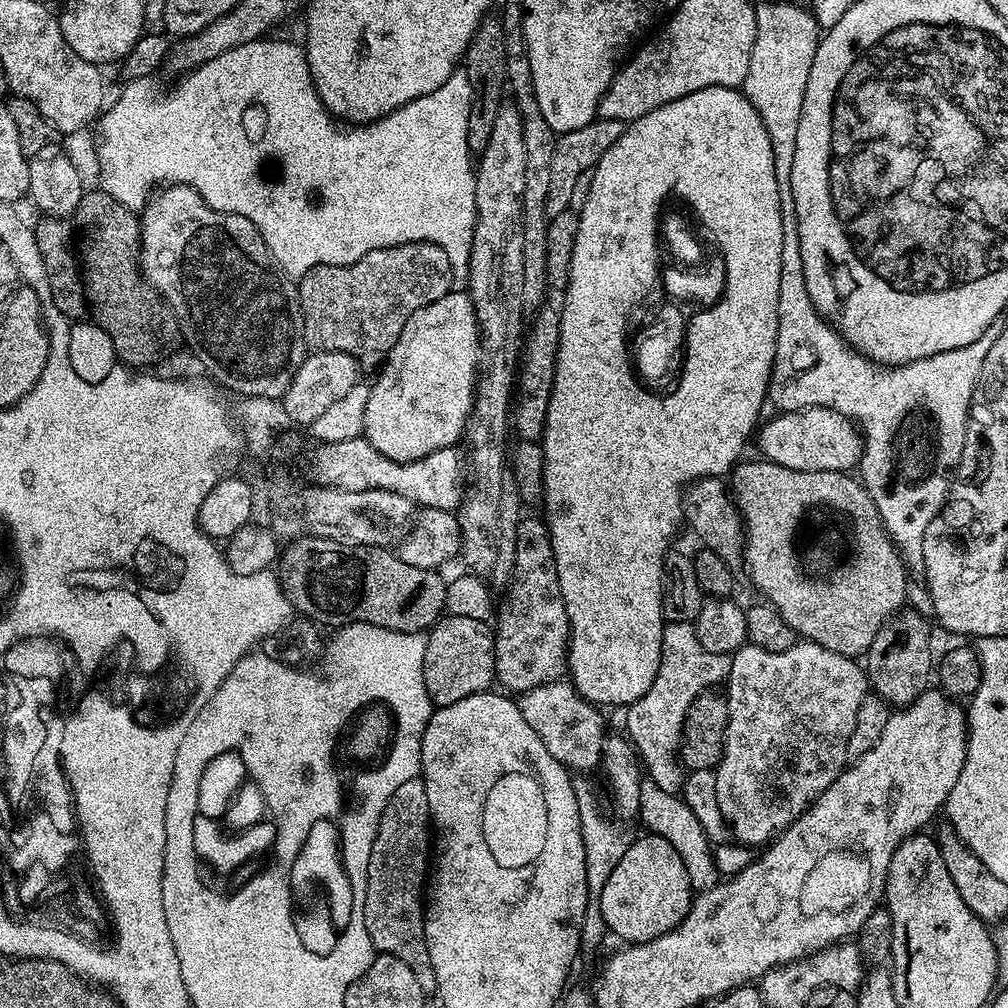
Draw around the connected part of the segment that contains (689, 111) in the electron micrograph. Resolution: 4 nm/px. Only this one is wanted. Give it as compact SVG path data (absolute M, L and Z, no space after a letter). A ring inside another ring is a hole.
M707 88L707 89L706 89L706 90L698 90L698 91L697 91L697 92L695 92L695 93L694 93L694 94L686 94L686 95L685 95L685 96L683 96L683 97L682 97L682 98L678 98L678 99L677 99L677 100L675 100L675 101L674 101L674 102L670 102L670 103L669 103L669 104L664 104L664 105L663 105L663 106L662 106L662 107L661 107L661 108L655 108L655 110L654 110L654 111L653 111L653 112L648 112L648 113L647 113L647 114L645 114L645 116L642 116L642 117L640 117L640 121L642 121L642 122L643 122L643 123L644 123L644 124L646 124L646 134L648 134L648 136L650 136L650 138L652 138L652 148L656 148L656 150L658 150L658 154L660 154L660 156L662 156L662 158L664 158L664 160L666 160L666 164L668 164L668 176L654 176L654 174L652 174L652 172L650 172L650 170L648 170L648 168L646 168L646 166L644 166L644 164L642 164L642 162L640 162L640 160L636 160L636 158L634 158L634 156L632 156L632 154L630 154L630 152L628 152L628 150L626 150L626 148L624 148L624 146L622 146L622 142L621 142L621 140L619 140L619 141L618 141L618 143L617 143L617 144L615 144L615 145L614 145L614 146L613 146L613 148L612 148L612 149L610 149L610 151L609 151L609 152L607 152L607 154L605 154L605 155L604 155L604 156L601 156L601 158L600 158L600 161L598 161L598 163L597 163L597 164L596 164L596 166L595 166L595 168L593 168L593 169L591 169L591 171L592 171L592 181L591 181L591 182L590 182L590 188L589 188L589 194L588 194L588 196L587 196L587 198L586 198L586 199L585 199L585 202L584 202L584 205L583 205L583 206L582 206L582 208L581 208L581 209L580 209L580 211L579 211L579 212L578 212L578 222L577 222L577 234L576 234L576 237L575 237L575 238L574 238L574 240L573 240L573 250L572 250L572 257L571 257L571 258L570 258L570 260L569 260L569 266L568 266L568 268L567 268L567 285L566 285L566 291L565 291L565 292L564 292L564 293L563 293L563 296L562 296L562 297L564 297L564 308L563 308L563 307L561 307L561 308L560 308L560 309L559 309L559 313L560 313L560 337L559 337L559 338L558 338L558 346L557 346L557 347L556 347L556 373L555 373L555 374L554 374L554 382L553 382L553 383L552 383L552 402L551 402L551 404L549 404L549 405L548 405L548 413L547 413L547 414L546 414L546 418L545 418L545 419L544 419L544 435L543 435L543 437L542 437L542 447L543 447L543 449L544 449L544 494L543 494L543 497L542 497L542 509L543 509L543 508L544 508L544 513L542 513L542 516L543 516L543 519L544 519L544 520L545 520L545 521L546 521L546 523L547 523L547 525L548 525L548 533L549 533L549 534L550 534L550 538L551 538L551 539L552 539L552 549L553 549L553 550L554 550L554 562L555 562L555 563L556 563L556 573L557 573L557 574L558 574L558 582L559 582L559 583L560 583L560 593L561 593L561 594L562 594L562 598L563 598L563 599L564 599L564 610L565 610L565 612L566 612L566 614L567 614L567 615L568 615L568 627L569 627L569 629L570 629L570 639L569 639L569 642L568 642L568 659L567 659L567 661L566 661L566 672L567 672L567 675L568 675L568 676L569 676L569 677L570 677L570 676L571 676L571 675L572 675L572 677L570 677L570 683L571 683L571 685L572 685L572 687L573 687L573 688L575 688L575 689L576 689L576 691L577 691L577 692L579 692L579 693L580 693L580 695L581 695L581 696L583 696L583 697L584 697L584 699L586 699L586 700L588 700L588 701L590 701L590 703L591 703L591 704L595 704L595 705L597 705L597 706L611 706L611 705L613 705L613 704L626 704L626 705L630 705L630 704L633 704L633 703L634 703L634 701L636 701L636 700L637 700L637 699L638 699L638 698L642 698L642 694L646 694L646 690L650 690L650 682L654 682L654 674L658 674L658 662L659 662L659 661L660 661L660 659L661 659L661 658L662 658L662 634L663 634L663 633L664 633L664 625L665 625L665 623L666 623L666 621L665 621L665 619L664 619L664 615L663 615L663 614L662 614L662 590L663 590L663 589L664 589L664 584L663 584L663 582L661 582L661 580L660 580L660 579L661 579L661 578L662 578L662 574L663 574L663 573L664 573L664 557L665 557L665 556L667 556L667 555L669 555L669 552L670 552L670 547L669 547L669 548L668 548L668 543L670 543L670 542L671 542L671 540L672 540L672 535L674 535L674 534L675 534L675 532L676 532L676 527L678 527L678 526L679 526L679 524L680 524L680 520L681 520L681 524L682 524L682 517L683 517L683 516L684 516L684 505L683 505L683 503L682 503L682 501L683 501L683 499L684 499L684 497L685 497L685 495L686 495L686 488L685 488L685 486L688 486L688 485L691 485L691 484L692 484L692 483L693 483L693 482L700 482L700 481L703 481L703 480L704 480L704 479L705 479L705 478L704 478L704 477L703 477L703 476L716 476L716 475L718 475L718 474L719 474L719 472L720 472L720 468L721 468L721 470L722 470L722 471L724 471L724 474L728 474L728 473L731 473L731 471L732 471L732 469L733 469L733 468L735 468L735 467L737 467L737 464L738 464L738 461L739 461L739 460L736 460L736 459L738 459L738 458L739 458L739 456L740 456L740 455L742 455L742 454L743 454L743 452L744 452L744 443L746 443L746 442L747 442L747 440L748 440L748 435L750 435L750 434L751 434L751 432L752 432L752 431L753 431L753 432L752 432L752 435L753 435L753 433L755 433L755 432L756 432L756 431L757 431L757 428L758 428L758 421L759 421L759 420L760 420L760 419L761 419L761 416L760 416L760 411L762 411L762 410L763 410L763 408L764 408L764 404L765 404L765 405L766 405L766 397L767 397L767 394L768 394L768 383L769 383L769 382L770 382L770 381L771 381L771 380L772 380L772 367L773 367L773 366L774 366L774 354L775 354L775 353L776 353L776 343L777 343L777 342L778 342L778 286L779 286L779 285L780 285L780 283L781 283L781 282L782 282L782 214L781 214L781 213L780 213L780 211L779 211L779 210L778 210L778 178L777 178L777 177L776 177L776 171L775 171L775 170L774 170L774 150L773 150L773 149L772 149L772 147L771 147L771 146L770 146L770 134L766 134L766 126L765 126L765 125L764 125L764 123L763 123L763 122L762 122L762 118L761 118L761 117L760 117L760 115L759 115L759 114L758 114L758 110L754 110L754 106L753 106L753 105L752 105L752 103L751 103L751 102L750 102L750 101L749 101L749 100L748 100L748 98L747 98L747 96L745 96L745 95L744 95L744 93L743 93L743 91L740 91L740 90L737 90L737 89L734 89L734 88ZM653 246L654 246L654 284L668 284L668 288L670 288L670 290L672 290L672 292L664 292L664 306L654 306L654 308L652 308L652 322L640 322L640 324L638 324L638 326L640 326L640 328L692 328L692 336L688 336L688 372L684 372L684 384L680 384L680 392L676 392L676 393L674 393L674 394L666 394L666 395L665 395L665 396L651 396L651 395L650 395L650 394L638 394L638 393L637 393L637 392L634 392L634 391L631 391L631 390L627 390L627 387L626 387L626 386L625 386L625 384L624 384L624 382L622 382L622 383L621 383L621 384L619 384L619 385L618 385L618 388L616 388L616 394L610 394L610 393L608 393L608 392L606 392L606 390L604 390L604 388L602 388L602 386L600 386L600 384L598 384L598 382L596 382L596 380L594 380L594 378L588 378L588 372L586 372L586 364L584 364L584 354L586 354L586 348L588 348L588 340L586 340L586 330L580 330L580 328L620 328L620 312L628 312L628 308L632 308L632 300L636 300L636 296L640 296L640 292L644 292L644 284L648 284L648 276L652 276L652 247L653 247Z

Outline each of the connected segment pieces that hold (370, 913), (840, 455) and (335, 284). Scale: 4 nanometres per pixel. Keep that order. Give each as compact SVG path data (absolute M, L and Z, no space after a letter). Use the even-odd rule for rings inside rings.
M417 778L402 782L390 794L390 798L384 804L384 809L378 822L378 830L374 838L374 846L370 850L370 862L366 874L364 894L362 897L362 922L368 931L368 939L377 953L393 956L406 966L414 978L418 978L418 986L422 986L425 994L436 992L436 979L434 978L434 966L430 962L430 950L426 946L424 937L424 910L425 897L420 897L420 891L425 891L426 877L430 872L430 817L428 815L428 803L426 802L426 786L423 779Z
M797 408L800 416L795 416L792 410L784 410L773 420L765 419L759 429L760 452L765 456L765 461L771 462L775 466L786 466L790 470L806 471L836 471L845 472L855 469L860 463L862 455L862 436L857 425L841 412L834 411L833 408Z
M409 240L406 244L395 244L389 248L370 250L370 254L362 254L362 258L358 258L352 264L319 264L311 268L305 276L299 277L298 280L298 284L300 284L300 312L298 308L298 316L299 319L300 316L304 319L302 339L312 352L341 352L353 356L357 365L360 366L364 366L364 364L383 365L388 352L392 349L393 342L398 338L398 334L404 323L410 318L410 314L414 314L422 306L426 306L438 298L442 298L447 292L453 291L454 284L452 284L452 280L454 281L452 264L446 253L437 244L431 244L425 240Z

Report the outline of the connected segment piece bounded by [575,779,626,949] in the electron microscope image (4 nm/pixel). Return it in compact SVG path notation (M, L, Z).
M577 779L575 785L576 801L580 811L582 846L586 856L586 886L588 887L588 905L586 906L586 914L582 922L580 943L585 949L588 949L598 947L603 942L604 936L606 937L604 919L600 909L600 895L606 886L608 876L614 874L614 866L618 866L618 862L622 858L626 847L626 839L624 840L623 834L604 817L604 812L600 809L599 802L596 801L595 790L584 780Z

